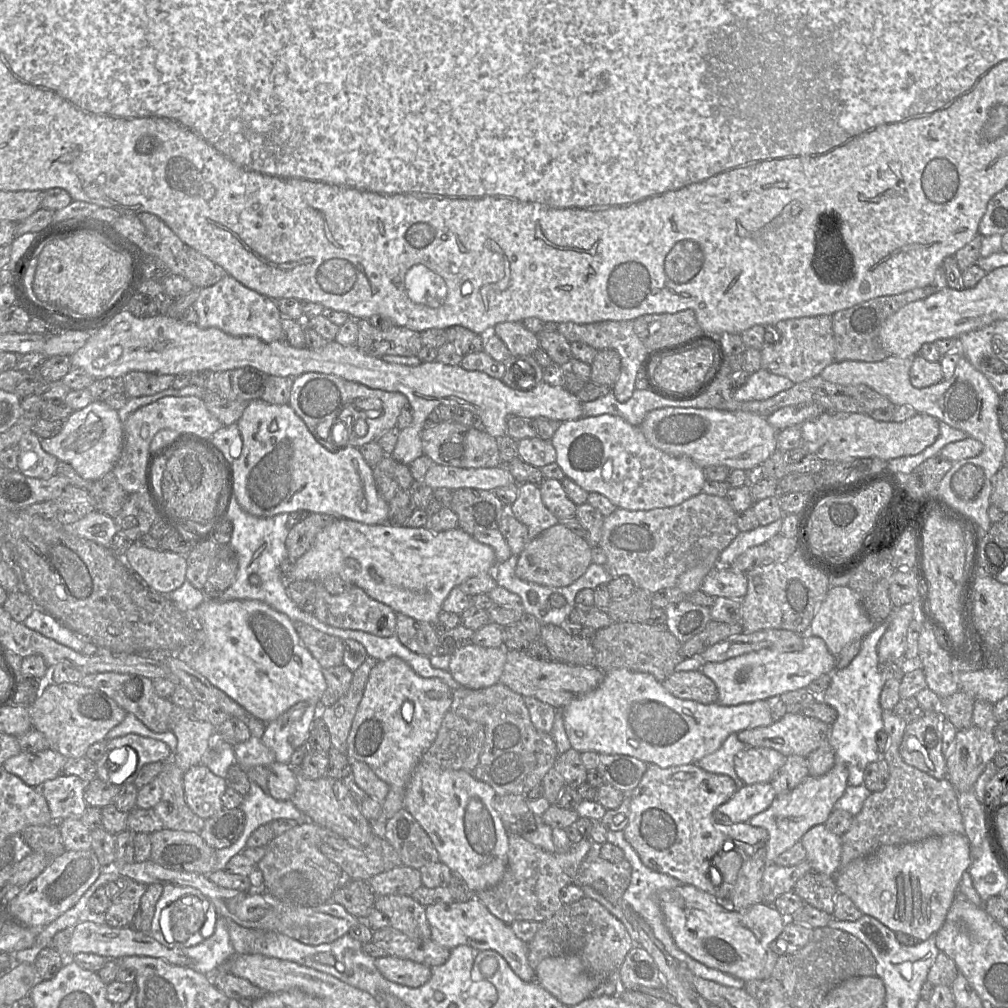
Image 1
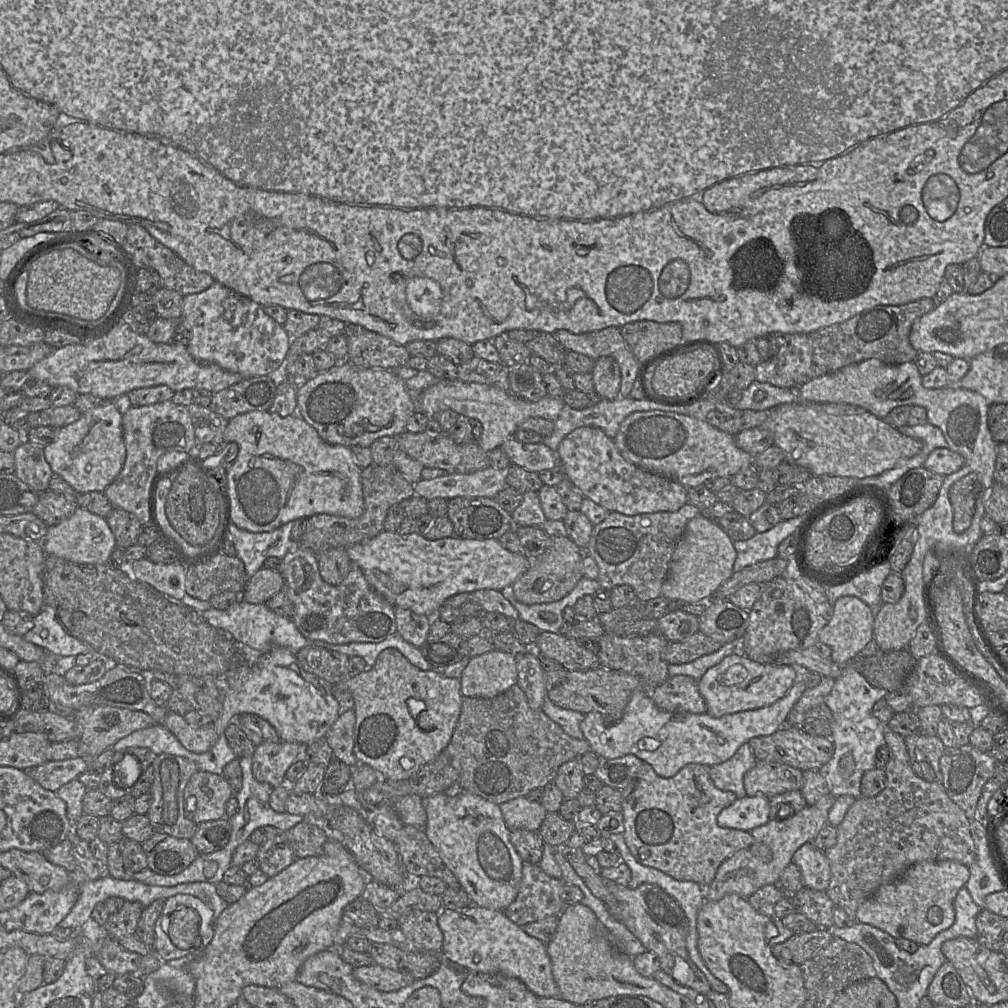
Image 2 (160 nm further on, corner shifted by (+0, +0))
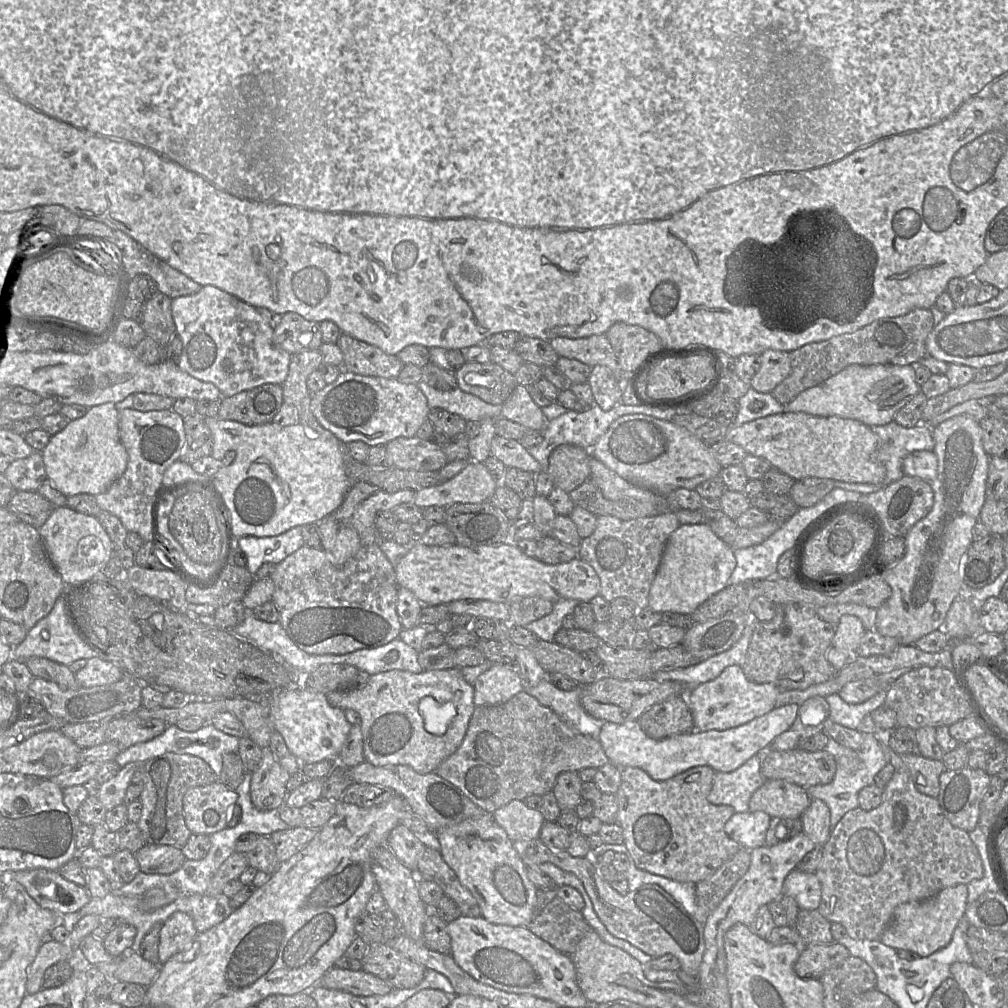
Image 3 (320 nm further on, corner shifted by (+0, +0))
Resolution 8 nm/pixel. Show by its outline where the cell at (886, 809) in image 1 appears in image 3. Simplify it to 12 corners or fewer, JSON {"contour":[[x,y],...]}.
{"contour":[[895,770],[848,811],[817,908],[880,940],[894,910],[983,877],[968,832]]}

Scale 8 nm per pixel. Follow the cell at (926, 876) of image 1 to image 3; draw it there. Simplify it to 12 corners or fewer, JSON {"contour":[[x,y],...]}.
{"contour":[[967,885],[898,905],[880,941],[919,957],[951,941]]}

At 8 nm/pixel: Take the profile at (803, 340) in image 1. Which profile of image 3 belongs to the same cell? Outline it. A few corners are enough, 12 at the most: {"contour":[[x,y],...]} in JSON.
{"contour":[[768,349],[749,384],[771,393],[790,372],[789,352]]}

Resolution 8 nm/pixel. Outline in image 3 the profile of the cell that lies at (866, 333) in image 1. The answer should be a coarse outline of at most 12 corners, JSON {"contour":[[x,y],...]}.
{"contour":[[931,310],[875,320],[789,352],[786,405],[852,364],[917,364]]}

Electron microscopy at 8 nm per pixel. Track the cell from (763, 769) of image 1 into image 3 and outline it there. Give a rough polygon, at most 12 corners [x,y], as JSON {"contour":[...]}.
{"contour":[[767,779],[751,796],[750,811],[801,818],[807,789]]}

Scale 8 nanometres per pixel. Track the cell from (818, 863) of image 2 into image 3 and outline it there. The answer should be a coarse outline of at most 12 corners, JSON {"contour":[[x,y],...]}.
{"contour":[[796,868],[783,894],[801,910],[816,910],[821,884],[815,873]]}

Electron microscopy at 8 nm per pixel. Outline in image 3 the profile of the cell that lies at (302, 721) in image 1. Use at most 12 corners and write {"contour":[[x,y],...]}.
{"contour":[[269,748],[251,773],[250,797],[261,811],[279,809],[291,776]]}

